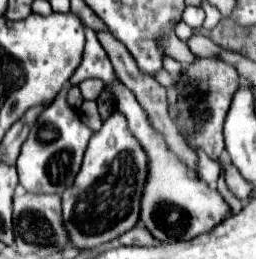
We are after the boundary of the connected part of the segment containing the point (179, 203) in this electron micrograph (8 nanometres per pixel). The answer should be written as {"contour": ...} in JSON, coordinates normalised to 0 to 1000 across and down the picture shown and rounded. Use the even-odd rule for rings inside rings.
{"contour":[[[332,108],[332,139],[340,139],[340,170],[332,170],[324,232],[316,232],[309,263],[293,270],[293,286],[277,293],[277,324],[301,332],[340,301],[402,309],[402,324],[418,324],[434,340],[441,417],[488,448],[504,510],[543,541],[551,571],[566,579],[566,595],[574,595],[574,695],[566,695],[566,726],[559,726],[559,757],[551,757],[551,826],[543,826],[543,842],[566,865],[621,865],[645,903],[660,903],[691,927],[730,919],[715,903],[777,911],[785,896],[809,896],[816,880],[848,873],[871,849],[871,834],[895,819],[895,795],[879,788],[879,772],[863,772],[863,749],[848,734],[824,734],[801,703],[785,703],[730,649],[730,633],[715,618],[699,618],[660,579],[660,564],[645,556],[645,533],[598,494],[574,432],[535,402],[520,355],[504,355],[457,309],[449,270],[426,239],[426,216],[402,193],[402,178],[387,170],[371,124],[355,108]]]}

